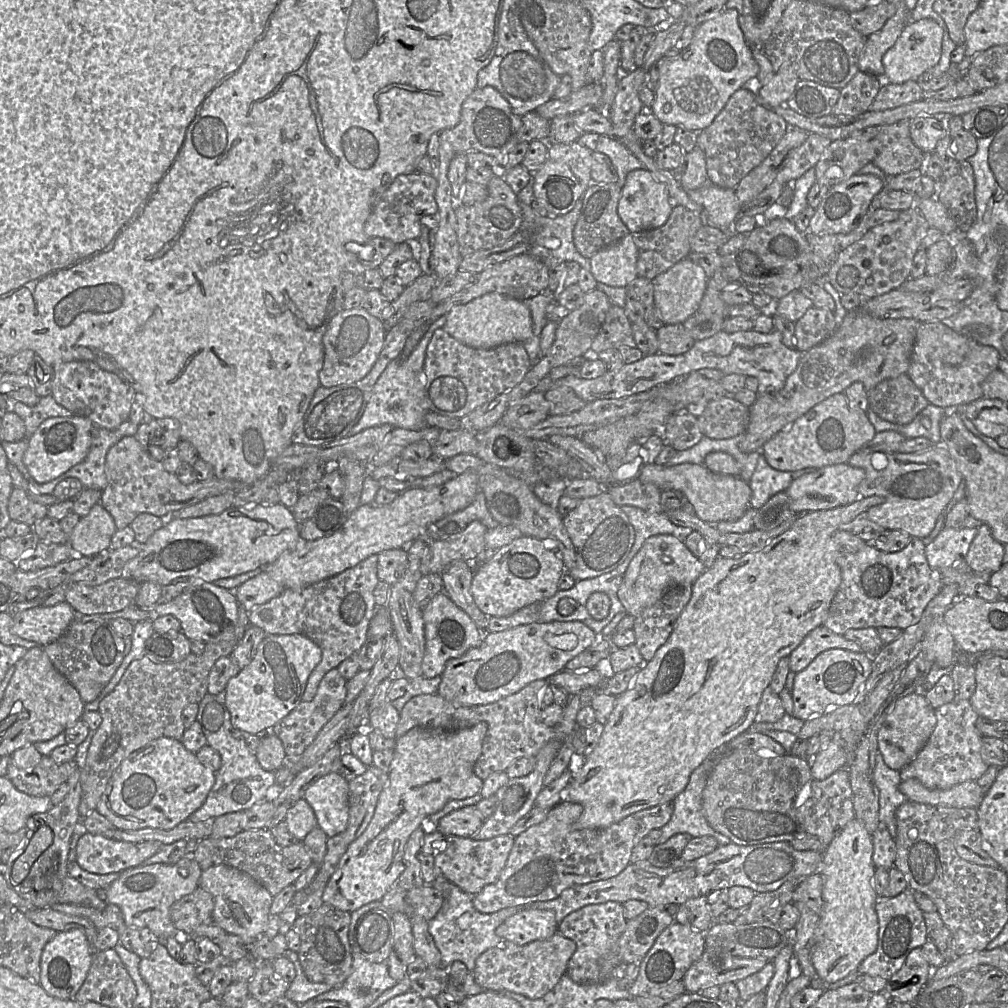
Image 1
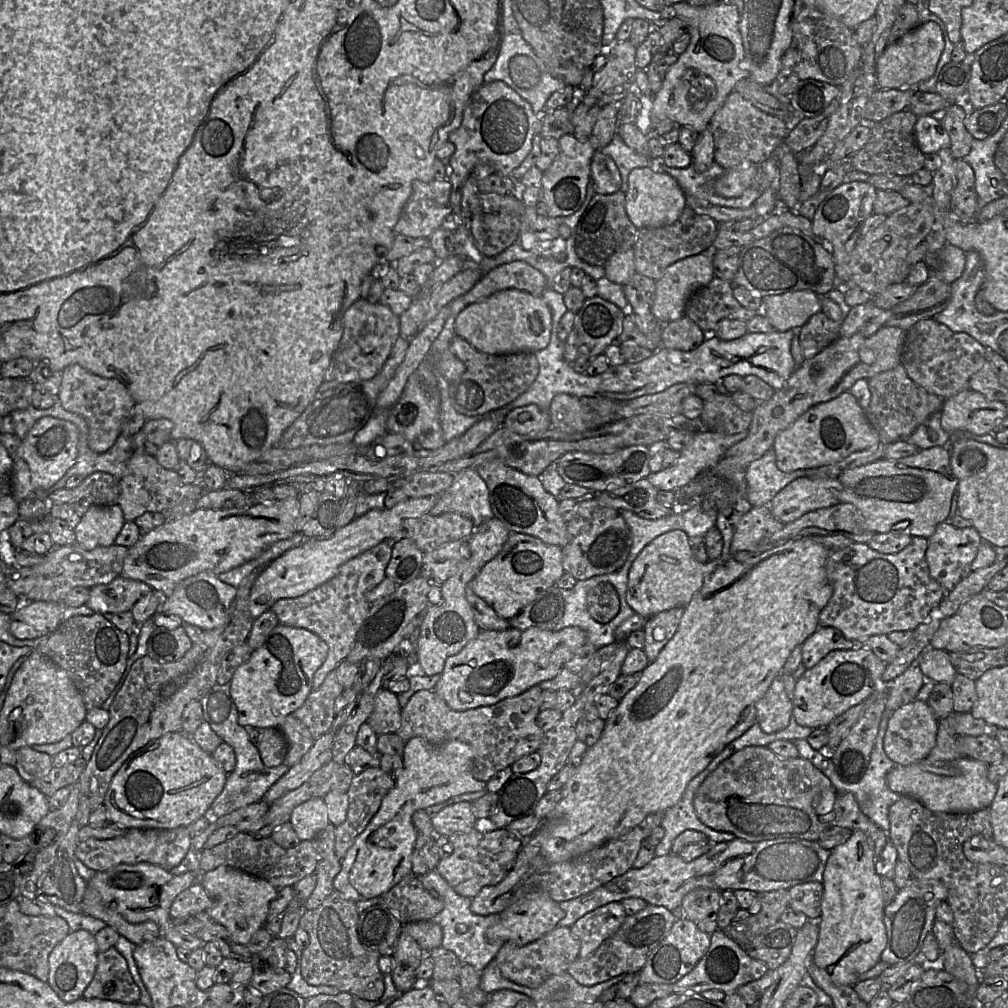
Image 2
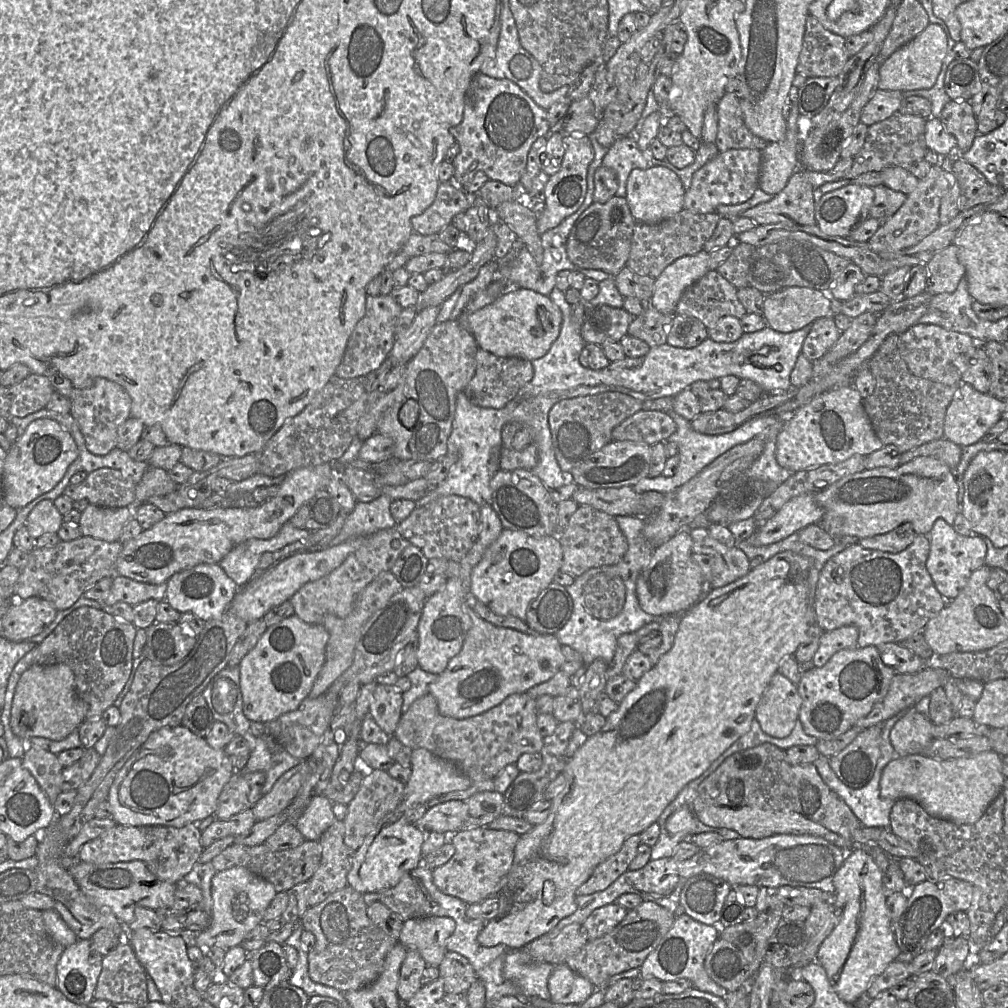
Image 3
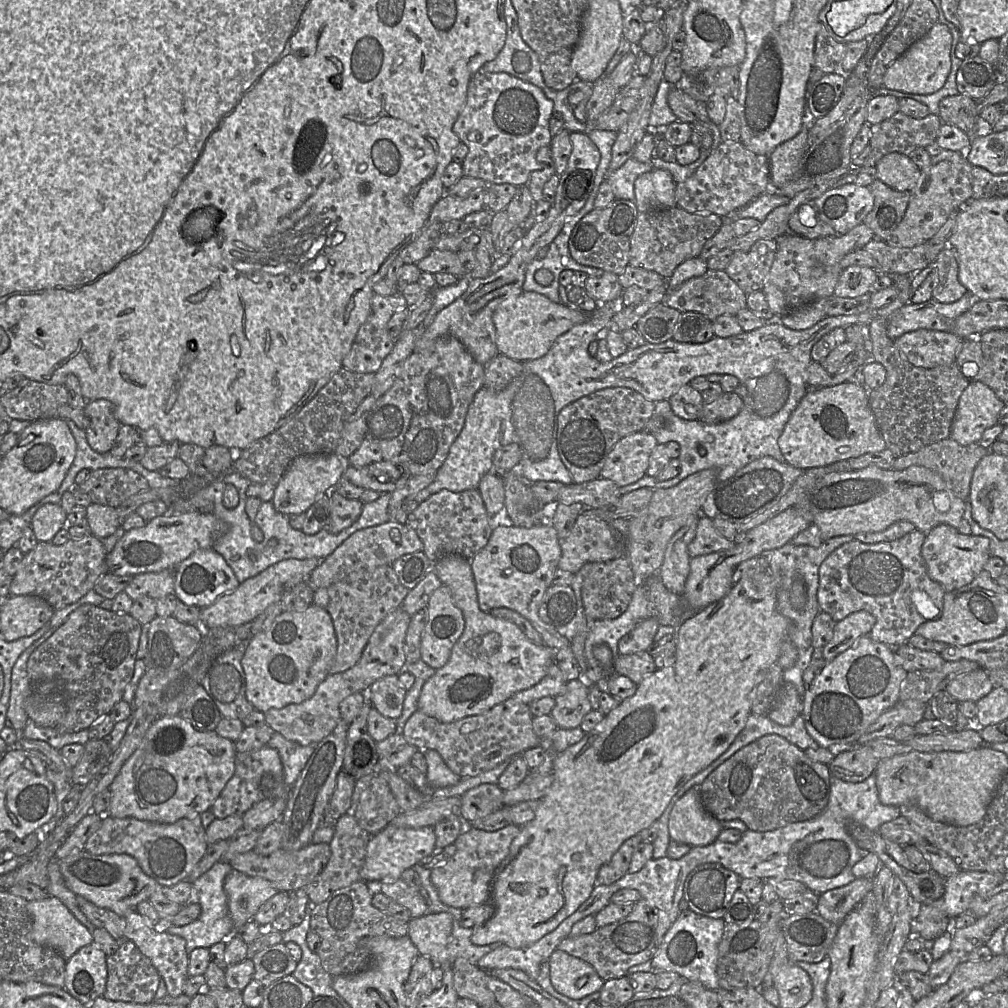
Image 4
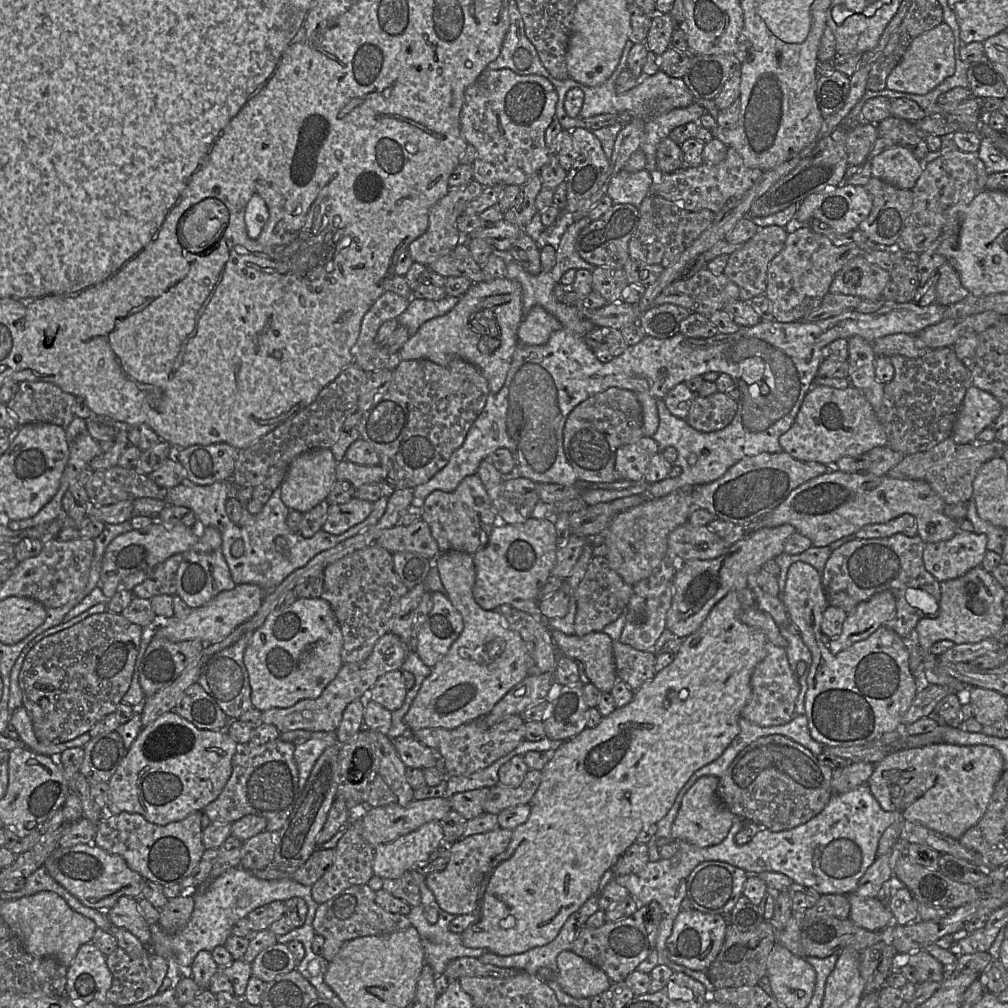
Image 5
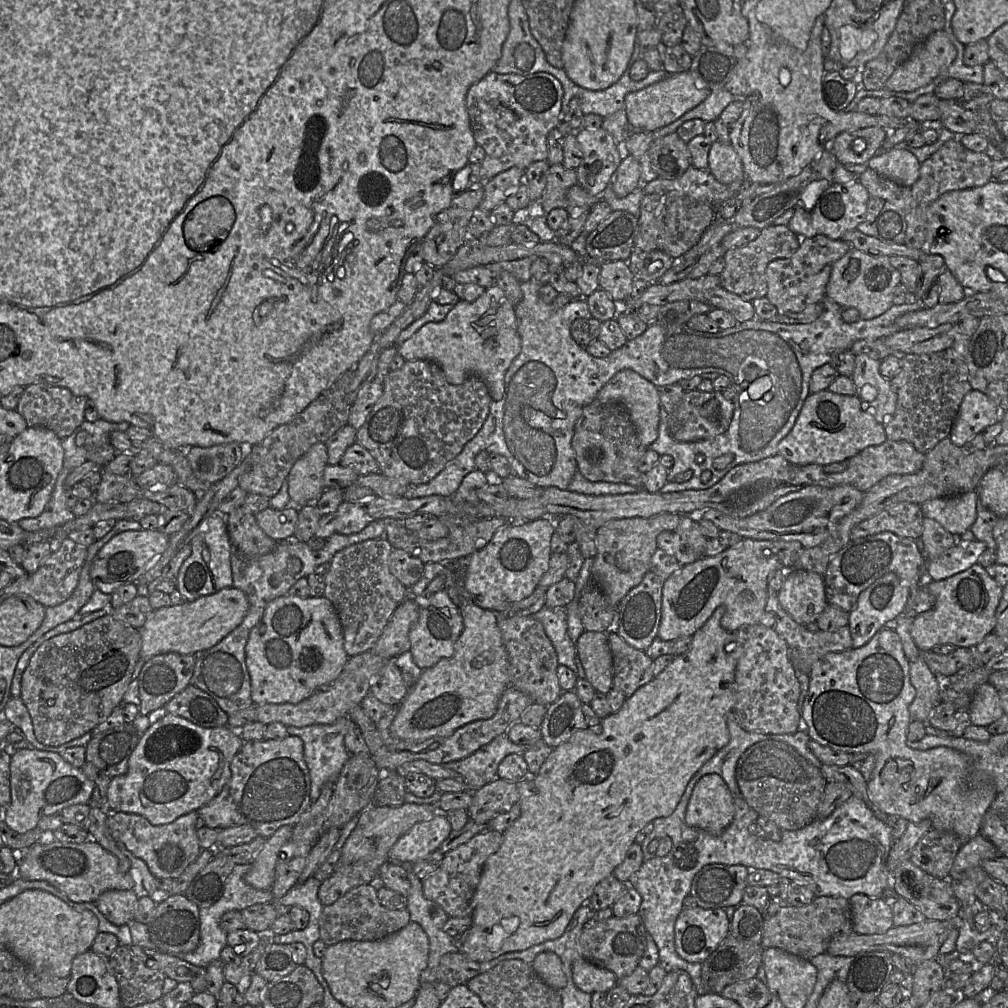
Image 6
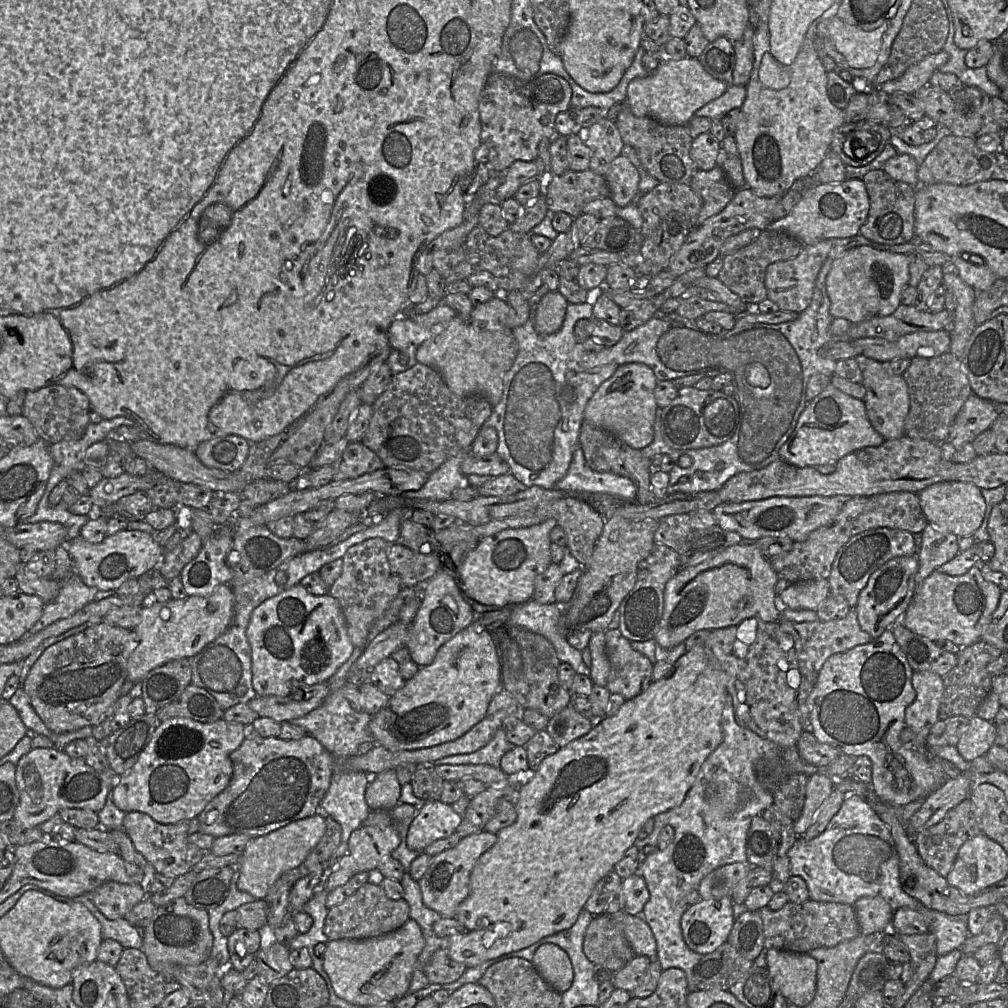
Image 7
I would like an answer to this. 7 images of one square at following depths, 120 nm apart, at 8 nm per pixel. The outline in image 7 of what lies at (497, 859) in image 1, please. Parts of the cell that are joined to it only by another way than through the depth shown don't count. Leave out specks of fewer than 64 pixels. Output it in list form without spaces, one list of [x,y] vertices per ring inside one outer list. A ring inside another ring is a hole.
[[[485,830],[464,837],[453,848],[432,857],[431,863],[418,882],[425,906],[442,917],[456,917],[457,909],[469,894],[470,874],[480,856],[497,842],[497,834]]]

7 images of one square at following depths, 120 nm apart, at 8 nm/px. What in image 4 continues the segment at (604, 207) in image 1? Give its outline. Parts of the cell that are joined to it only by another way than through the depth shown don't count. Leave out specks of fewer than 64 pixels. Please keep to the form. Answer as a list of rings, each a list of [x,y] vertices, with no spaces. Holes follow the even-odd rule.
[[[615,199],[605,208],[594,208],[577,223],[571,233],[571,257],[581,265],[620,275],[629,265],[630,238],[637,218],[638,210],[634,201]]]

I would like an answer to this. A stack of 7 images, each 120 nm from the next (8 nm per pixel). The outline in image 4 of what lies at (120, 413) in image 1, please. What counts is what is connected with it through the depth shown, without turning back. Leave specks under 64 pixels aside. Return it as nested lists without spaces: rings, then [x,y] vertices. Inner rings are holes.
[[[107,399],[87,401],[84,414],[90,421],[85,430],[88,444],[98,453],[109,452],[121,426],[115,416],[115,405]]]

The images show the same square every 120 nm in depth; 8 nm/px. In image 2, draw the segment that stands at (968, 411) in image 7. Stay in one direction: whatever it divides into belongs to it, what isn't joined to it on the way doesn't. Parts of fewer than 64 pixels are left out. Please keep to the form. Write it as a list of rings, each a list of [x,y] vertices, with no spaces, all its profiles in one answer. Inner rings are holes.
[[[967,389],[944,401],[941,409],[941,426],[950,435],[961,431],[984,435],[993,433],[1006,417],[1005,403],[989,400],[983,394]]]

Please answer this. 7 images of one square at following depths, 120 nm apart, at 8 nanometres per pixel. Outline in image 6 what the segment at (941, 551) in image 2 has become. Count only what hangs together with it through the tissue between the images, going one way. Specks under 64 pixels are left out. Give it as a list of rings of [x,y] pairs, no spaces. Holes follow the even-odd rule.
[[[976,539],[958,542],[939,557],[926,560],[926,580],[940,581],[967,570],[978,563],[986,548],[984,542]]]

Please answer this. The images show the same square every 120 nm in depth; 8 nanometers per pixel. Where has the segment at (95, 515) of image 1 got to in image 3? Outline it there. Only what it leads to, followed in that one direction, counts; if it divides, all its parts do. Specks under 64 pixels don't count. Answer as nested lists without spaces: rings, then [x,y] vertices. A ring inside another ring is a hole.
[[[89,504],[81,512],[79,527],[82,536],[115,542],[120,539],[124,526],[133,515],[132,507],[108,508]]]

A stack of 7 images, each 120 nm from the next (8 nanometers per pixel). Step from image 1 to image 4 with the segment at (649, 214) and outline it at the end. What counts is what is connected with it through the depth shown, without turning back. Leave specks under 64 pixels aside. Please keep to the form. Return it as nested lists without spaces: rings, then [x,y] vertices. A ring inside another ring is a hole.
[[[654,169],[637,177],[634,182],[634,203],[638,212],[663,210],[677,206],[676,183],[669,171]]]

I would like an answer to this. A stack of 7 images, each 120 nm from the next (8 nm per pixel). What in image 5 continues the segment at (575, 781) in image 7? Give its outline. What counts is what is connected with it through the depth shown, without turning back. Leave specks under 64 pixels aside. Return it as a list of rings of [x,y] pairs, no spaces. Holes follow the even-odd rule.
[[[749,589],[730,592],[710,611],[709,615],[694,633],[683,640],[674,660],[653,679],[646,681],[634,691],[633,699],[618,708],[594,728],[586,728],[577,736],[564,741],[552,752],[551,759],[541,770],[541,783],[529,805],[531,813],[528,820],[513,830],[512,838],[505,852],[491,863],[476,902],[477,920],[461,933],[462,943],[468,948],[483,948],[502,956],[524,953],[532,948],[549,944],[559,934],[566,920],[576,912],[591,896],[597,895],[607,877],[612,876],[612,868],[619,857],[636,842],[638,834],[651,824],[657,824],[666,816],[676,797],[694,772],[718,759],[733,739],[740,733],[739,718],[751,696],[751,676],[756,665],[766,654],[767,637],[760,630],[744,624],[740,620],[743,609],[757,605],[753,592]]]

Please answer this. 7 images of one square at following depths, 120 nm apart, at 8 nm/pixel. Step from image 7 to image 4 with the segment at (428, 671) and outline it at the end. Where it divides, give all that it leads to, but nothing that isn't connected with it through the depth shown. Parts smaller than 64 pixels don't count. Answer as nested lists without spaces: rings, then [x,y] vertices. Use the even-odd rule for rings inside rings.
[[[457,554],[444,555],[433,563],[433,569],[442,584],[449,588],[455,605],[462,611],[465,628],[454,645],[448,662],[424,683],[418,698],[418,710],[440,722],[451,723],[483,714],[515,693],[539,683],[555,663],[555,650],[545,644],[533,643],[516,624],[480,609],[470,559]]]

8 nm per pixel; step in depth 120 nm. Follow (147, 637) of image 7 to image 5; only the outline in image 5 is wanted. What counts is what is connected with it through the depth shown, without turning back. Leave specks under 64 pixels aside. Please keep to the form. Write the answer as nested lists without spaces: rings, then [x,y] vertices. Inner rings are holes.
[[[238,584],[232,590],[219,593],[207,604],[193,609],[184,619],[173,616],[158,620],[154,626],[156,636],[172,642],[199,639],[206,645],[216,643],[228,636],[236,627],[251,619],[259,611],[265,596],[265,591],[256,584]]]

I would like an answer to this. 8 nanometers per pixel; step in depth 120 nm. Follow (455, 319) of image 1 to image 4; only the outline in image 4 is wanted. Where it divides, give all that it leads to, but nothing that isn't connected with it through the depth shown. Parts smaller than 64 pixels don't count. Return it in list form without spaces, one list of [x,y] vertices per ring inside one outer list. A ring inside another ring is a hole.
[[[523,291],[505,300],[493,313],[497,349],[499,354],[520,362],[541,358],[559,336],[584,323],[588,316],[580,309],[554,303],[542,294]]]

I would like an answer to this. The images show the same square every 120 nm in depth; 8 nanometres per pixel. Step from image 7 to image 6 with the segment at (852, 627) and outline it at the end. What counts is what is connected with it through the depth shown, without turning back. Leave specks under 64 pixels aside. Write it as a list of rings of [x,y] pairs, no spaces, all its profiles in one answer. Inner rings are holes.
[[[769,588],[765,607],[766,611],[775,617],[774,630],[785,640],[789,648],[794,669],[799,669],[809,675],[813,664],[829,652],[840,652],[852,648],[852,638],[849,626],[844,626],[836,631],[811,631],[806,626],[796,623],[791,616],[780,606],[777,592]]]

